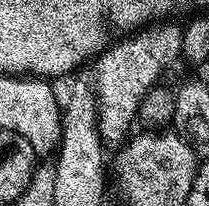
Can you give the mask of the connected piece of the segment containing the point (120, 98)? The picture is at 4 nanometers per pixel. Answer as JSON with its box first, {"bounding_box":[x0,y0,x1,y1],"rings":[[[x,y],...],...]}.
{"bounding_box":[94,21,183,144],"rings":[[[156,21],[146,24],[138,31],[132,31],[129,37],[124,37],[112,42],[111,46],[103,52],[101,62],[103,62],[103,72],[99,75],[99,80],[94,80],[95,102],[98,103],[98,124],[99,137],[104,144],[122,144],[124,140],[132,134],[133,124],[136,122],[139,106],[149,93],[160,82],[159,79],[175,62],[180,62],[183,53],[183,27],[175,24],[175,21]]]}

